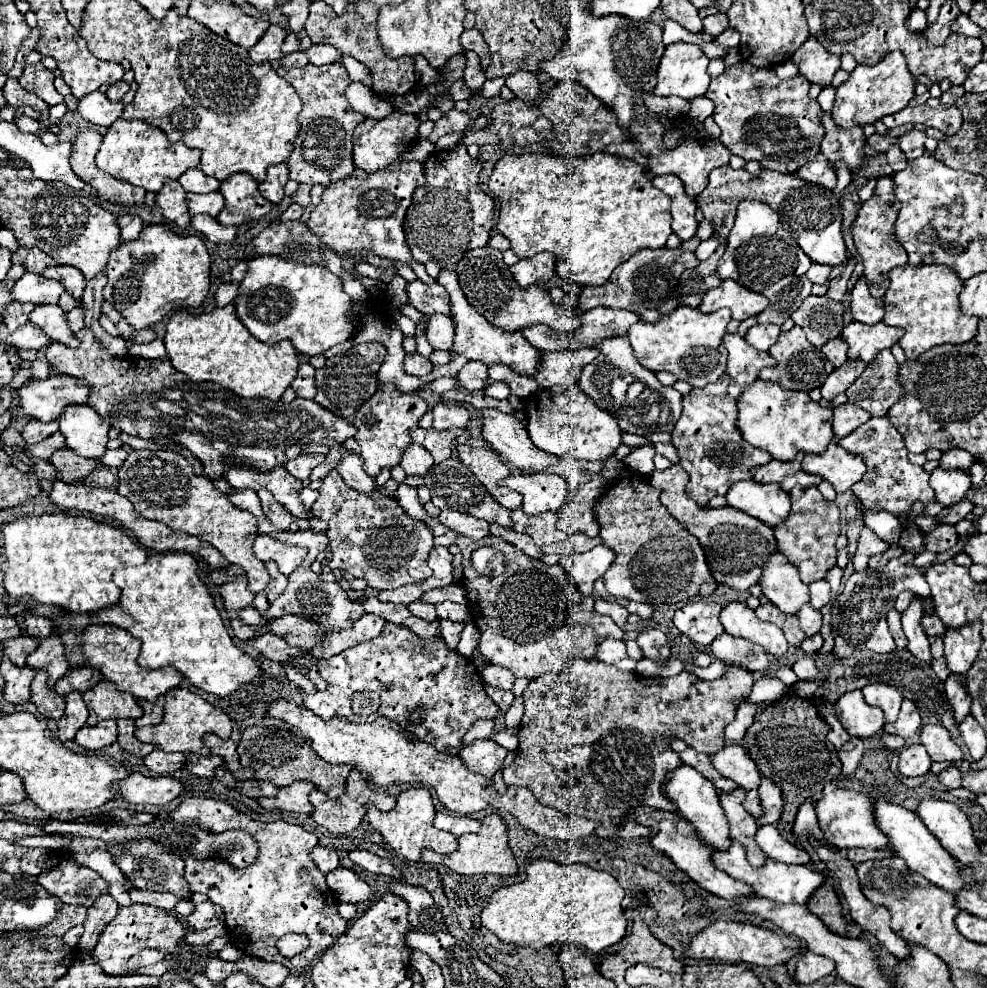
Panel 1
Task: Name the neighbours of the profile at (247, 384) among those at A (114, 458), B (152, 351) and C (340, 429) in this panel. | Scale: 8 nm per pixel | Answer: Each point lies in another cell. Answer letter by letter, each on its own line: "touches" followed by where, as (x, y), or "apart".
A: apart
B: touches (164, 348)
C: touches (219, 384)

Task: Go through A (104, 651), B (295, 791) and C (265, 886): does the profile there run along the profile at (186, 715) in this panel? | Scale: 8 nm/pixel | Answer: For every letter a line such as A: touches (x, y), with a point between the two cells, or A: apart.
A: touches (171, 689)
B: apart
C: apart

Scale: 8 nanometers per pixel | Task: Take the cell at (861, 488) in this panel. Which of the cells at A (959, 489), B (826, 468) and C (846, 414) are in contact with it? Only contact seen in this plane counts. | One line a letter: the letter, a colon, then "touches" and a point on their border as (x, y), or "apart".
A: touches (931, 487)
B: touches (857, 455)
C: touches (855, 429)

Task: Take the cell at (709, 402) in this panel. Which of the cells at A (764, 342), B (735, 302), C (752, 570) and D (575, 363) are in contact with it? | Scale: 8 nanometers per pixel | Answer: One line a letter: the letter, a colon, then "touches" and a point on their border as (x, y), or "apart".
A: apart
B: apart
C: touches (686, 485)
D: apart

